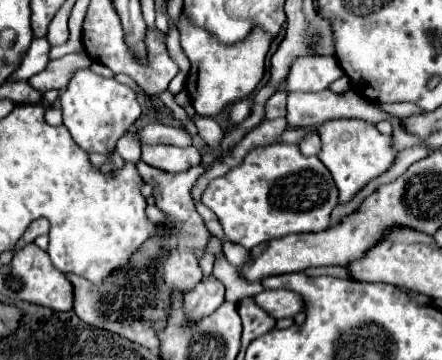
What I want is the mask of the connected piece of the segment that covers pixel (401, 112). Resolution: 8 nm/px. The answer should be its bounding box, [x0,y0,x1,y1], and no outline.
[381,102,425,118]

